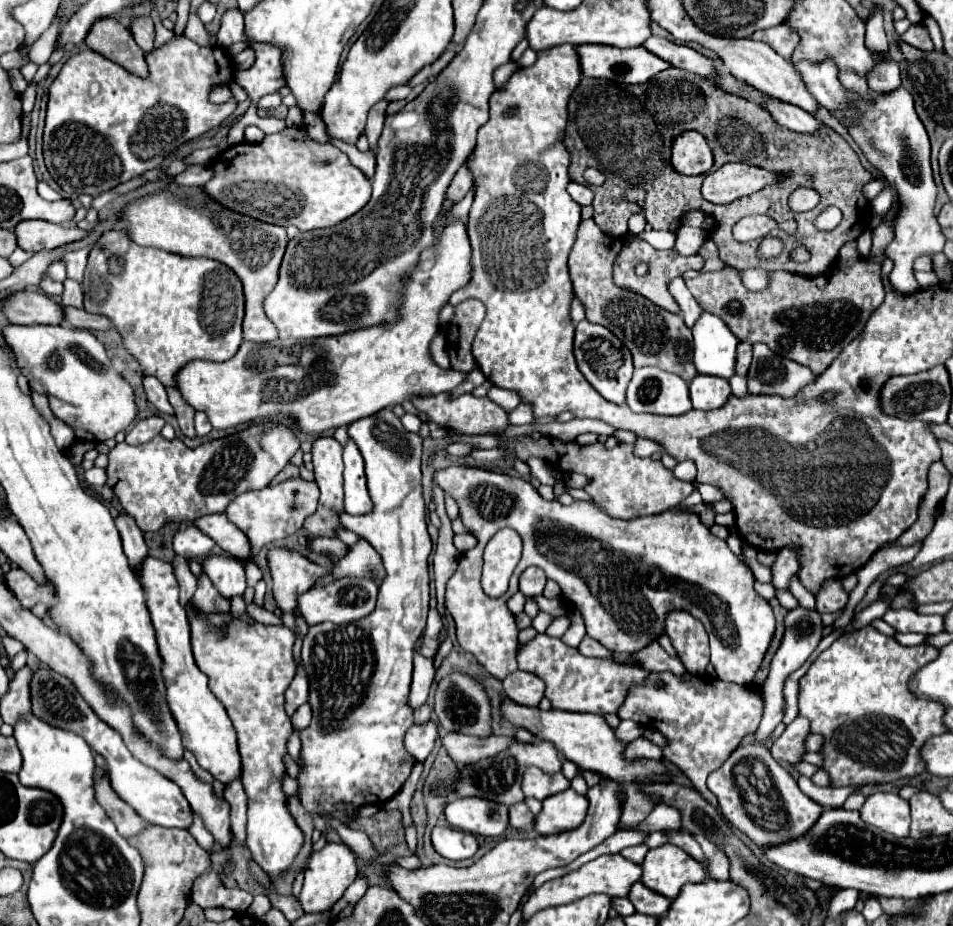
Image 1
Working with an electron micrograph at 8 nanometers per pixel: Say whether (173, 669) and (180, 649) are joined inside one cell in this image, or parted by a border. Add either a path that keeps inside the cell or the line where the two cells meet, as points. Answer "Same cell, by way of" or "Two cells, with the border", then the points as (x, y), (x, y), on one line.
Same cell, by way of (177, 659)

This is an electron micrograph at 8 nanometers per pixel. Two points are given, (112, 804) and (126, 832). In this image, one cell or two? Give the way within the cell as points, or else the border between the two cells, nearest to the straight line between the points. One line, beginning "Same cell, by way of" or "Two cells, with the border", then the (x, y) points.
Same cell, by way of (127, 813)

